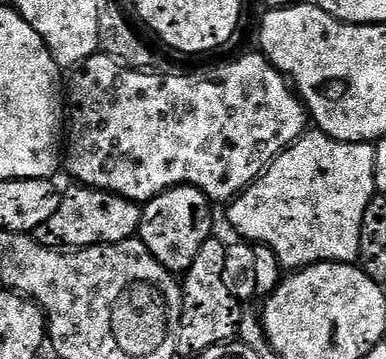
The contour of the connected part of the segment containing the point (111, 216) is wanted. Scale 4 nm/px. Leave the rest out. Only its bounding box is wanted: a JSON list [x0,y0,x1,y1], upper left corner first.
[34,186,143,250]

